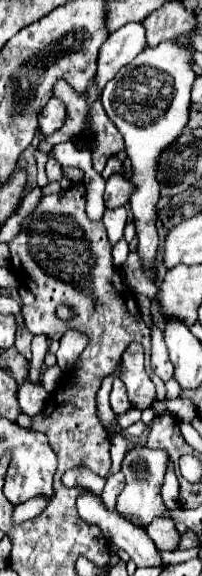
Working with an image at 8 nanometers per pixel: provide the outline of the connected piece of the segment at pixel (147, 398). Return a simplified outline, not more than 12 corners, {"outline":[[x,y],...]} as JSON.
{"outline":[[131,343],[123,353],[121,381],[129,401],[147,409],[155,385],[143,367],[143,347]]}

